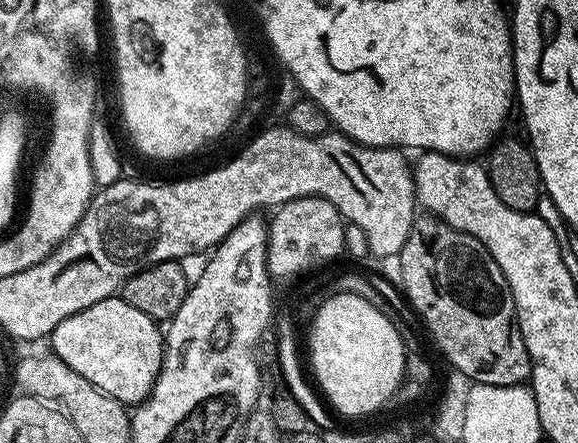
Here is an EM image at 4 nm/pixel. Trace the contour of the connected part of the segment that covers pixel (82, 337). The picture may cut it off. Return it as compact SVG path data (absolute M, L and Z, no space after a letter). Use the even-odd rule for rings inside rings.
M112 296L61 320L57 328L49 336L49 342L55 345L53 354L69 368L76 370L85 380L95 385L101 392L113 397L118 402L130 404L138 398L147 400L151 397L159 374L163 371L165 353L165 334L154 318L145 312L138 311L120 296Z

